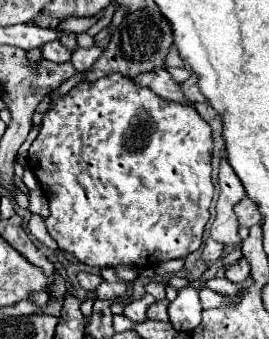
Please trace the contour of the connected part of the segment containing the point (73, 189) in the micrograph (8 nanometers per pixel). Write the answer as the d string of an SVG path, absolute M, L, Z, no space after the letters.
M121 73L105 75L103 79L97 79L93 83L79 83L75 85L67 95L53 101L53 109L45 113L41 131L33 145L29 147L29 167L35 173L37 181L41 183L41 191L45 193L49 201L49 217L47 217L47 231L57 241L61 251L67 251L75 255L81 263L103 269L103 267L115 267L115 265L135 265L135 267L155 267L169 259L183 259L189 253L197 251L203 243L203 231L205 223L209 221L209 205L213 199L213 183L211 183L211 151L213 151L213 137L211 127L205 119L195 111L193 105L187 103L173 103L167 99L161 99L151 89L137 87L129 77Z

